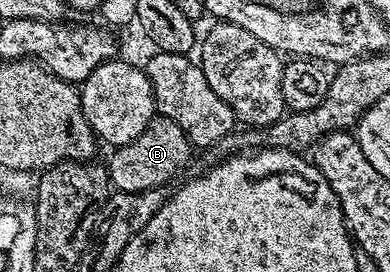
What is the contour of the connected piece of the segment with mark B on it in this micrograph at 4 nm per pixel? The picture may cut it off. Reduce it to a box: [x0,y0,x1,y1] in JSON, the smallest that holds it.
[108,115,192,192]

